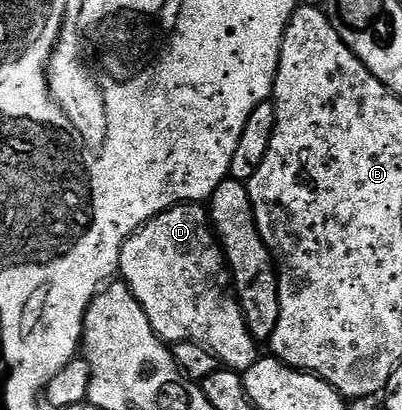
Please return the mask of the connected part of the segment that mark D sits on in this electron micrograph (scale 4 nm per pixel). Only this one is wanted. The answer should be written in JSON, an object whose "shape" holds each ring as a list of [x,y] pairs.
{"shape":[[[201,203],[172,206],[126,239],[118,267],[121,279],[129,286],[140,306],[144,306],[144,314],[148,314],[148,322],[152,322],[152,330],[156,330],[161,340],[171,346],[187,342],[202,344],[217,358],[223,369],[241,374],[260,359],[260,344],[250,331],[246,316],[238,304],[238,297],[232,291],[232,277],[226,266],[226,256],[210,227],[207,209]]]}

